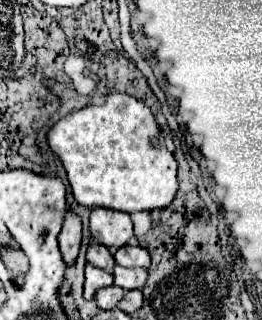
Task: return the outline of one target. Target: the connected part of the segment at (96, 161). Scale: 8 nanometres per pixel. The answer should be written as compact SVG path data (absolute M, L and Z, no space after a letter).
M109 94L103 104L89 104L67 118L59 120L47 134L51 150L61 158L73 196L81 206L87 208L111 208L119 212L141 212L167 208L177 194L177 162L173 152L165 146L161 130L151 114L151 110L137 98L129 94Z

